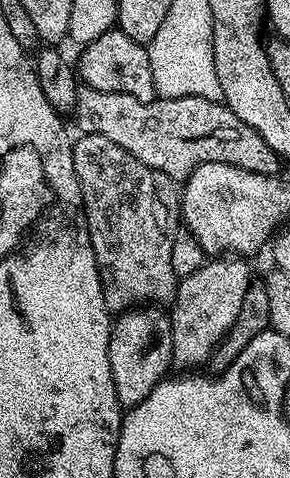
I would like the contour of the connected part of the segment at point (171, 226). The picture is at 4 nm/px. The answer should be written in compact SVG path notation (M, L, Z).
M81 134L78 139L73 142L73 167L79 180L81 205L85 207L85 227L89 230L91 248L95 252L107 308L110 312L124 312L146 304L168 303L176 295L179 281L179 275L171 264L181 218L178 183L163 172L143 164L143 160L135 160L131 152L119 148L119 144L107 140L107 136Z

